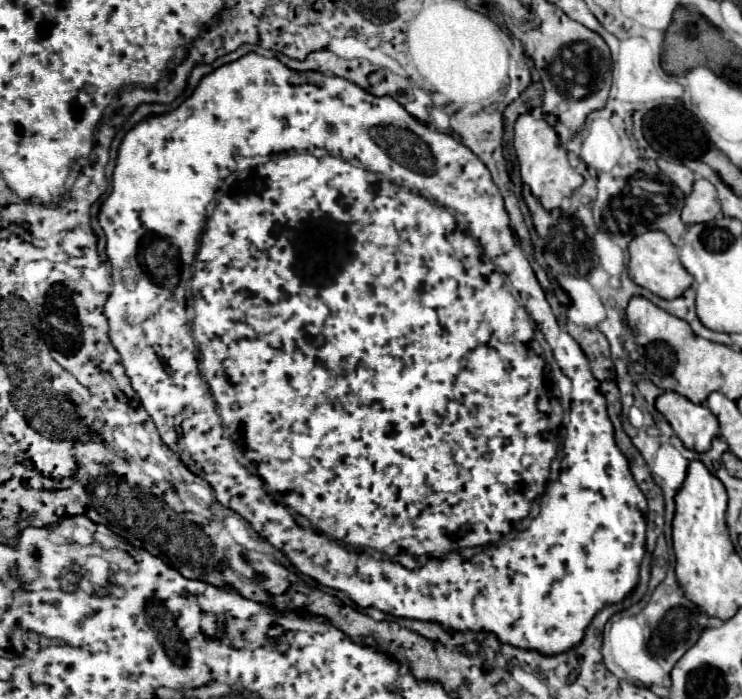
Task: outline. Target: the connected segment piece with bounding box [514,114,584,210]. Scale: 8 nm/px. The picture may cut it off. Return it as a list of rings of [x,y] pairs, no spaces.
[[[522,114],[514,126],[514,148],[520,162],[522,182],[530,188],[530,192],[540,200],[546,210],[560,208],[562,198],[570,196],[576,188],[582,186],[584,178],[570,166],[568,154],[560,146],[558,134],[546,120],[534,118],[532,114]]]

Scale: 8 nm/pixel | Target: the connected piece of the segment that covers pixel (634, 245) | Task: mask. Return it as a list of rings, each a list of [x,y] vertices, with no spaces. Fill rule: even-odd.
[[[650,230],[648,234],[642,234],[642,236],[636,236],[630,246],[628,246],[628,252],[630,252],[630,264],[628,264],[628,270],[630,270],[630,278],[650,290],[652,294],[660,296],[660,298],[666,298],[666,300],[672,300],[672,298],[678,298],[686,288],[690,288],[690,284],[694,282],[692,274],[682,266],[680,262],[680,256],[678,256],[678,248],[670,242],[670,238],[660,232],[660,230]]]

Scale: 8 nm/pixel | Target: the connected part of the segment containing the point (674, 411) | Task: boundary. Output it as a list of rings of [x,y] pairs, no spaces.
[[[664,392],[656,398],[656,408],[664,414],[686,448],[696,452],[710,450],[712,438],[718,434],[718,420],[706,406],[692,404],[676,392]]]

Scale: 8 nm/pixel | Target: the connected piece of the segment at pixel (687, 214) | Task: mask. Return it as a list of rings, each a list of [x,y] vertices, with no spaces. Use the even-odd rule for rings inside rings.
[[[698,178],[694,182],[694,190],[686,196],[686,204],[682,210],[682,222],[684,224],[698,224],[698,222],[710,222],[720,212],[720,200],[716,194],[716,188],[704,180]]]

